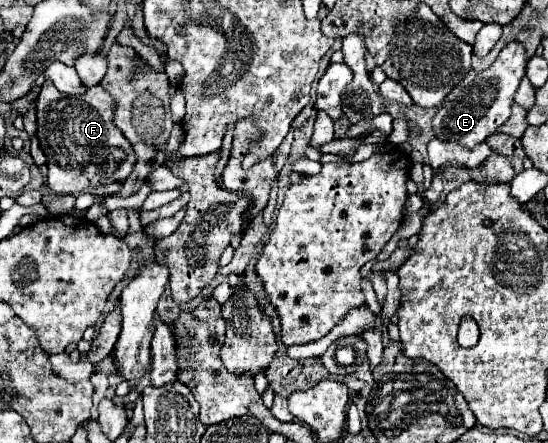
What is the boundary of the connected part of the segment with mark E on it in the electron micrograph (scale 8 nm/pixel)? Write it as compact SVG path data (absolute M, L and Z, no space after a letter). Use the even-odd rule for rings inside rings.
M510 41L496 61L482 73L476 75L474 83L462 91L462 95L454 101L446 101L432 119L432 129L436 139L448 143L460 143L466 149L476 147L478 143L486 141L500 125L506 123L510 117L510 109L514 103L514 95L518 85L526 73L526 55L524 47L516 41Z

